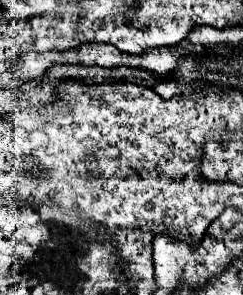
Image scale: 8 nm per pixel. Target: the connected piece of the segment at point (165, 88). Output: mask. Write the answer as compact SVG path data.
M166 81L166 83L158 83L158 85L154 87L154 91L158 91L158 95L160 95L160 97L164 97L164 99L170 99L170 97L178 95L178 93L180 93L184 87L186 87L186 83Z

